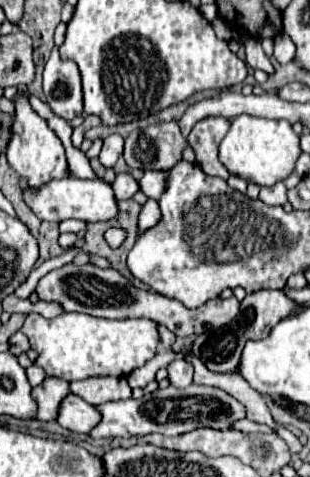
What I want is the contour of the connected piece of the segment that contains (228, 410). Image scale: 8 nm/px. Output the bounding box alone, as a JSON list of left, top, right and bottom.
[90,384,246,440]

